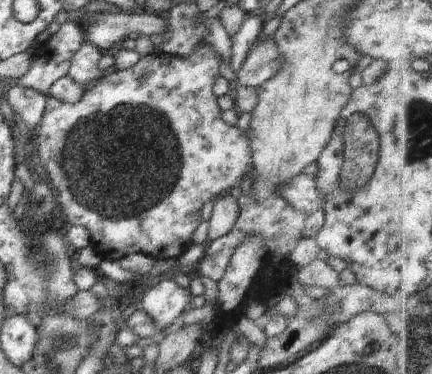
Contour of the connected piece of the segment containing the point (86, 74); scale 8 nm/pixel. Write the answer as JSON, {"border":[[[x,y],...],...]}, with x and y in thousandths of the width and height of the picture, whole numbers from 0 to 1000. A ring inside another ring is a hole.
{"border":[[[199,107],[185,123],[185,134],[167,150],[157,203],[194,235],[213,230],[236,203],[236,193],[227,182],[227,166],[236,152],[231,134]]]}

